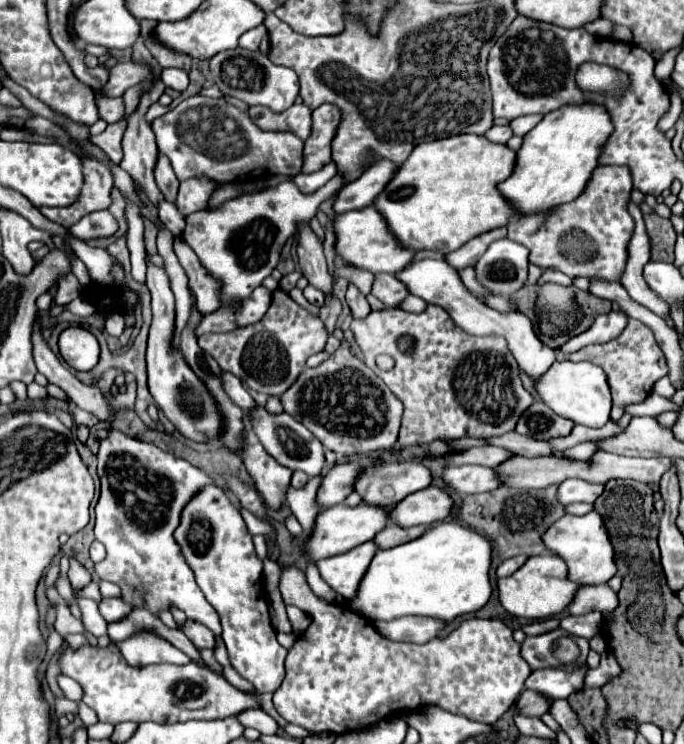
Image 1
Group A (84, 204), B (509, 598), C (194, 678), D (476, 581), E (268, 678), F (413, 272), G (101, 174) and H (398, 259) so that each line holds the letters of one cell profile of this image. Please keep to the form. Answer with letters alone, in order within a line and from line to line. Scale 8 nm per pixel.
A G
B
C
D
E
F
H

